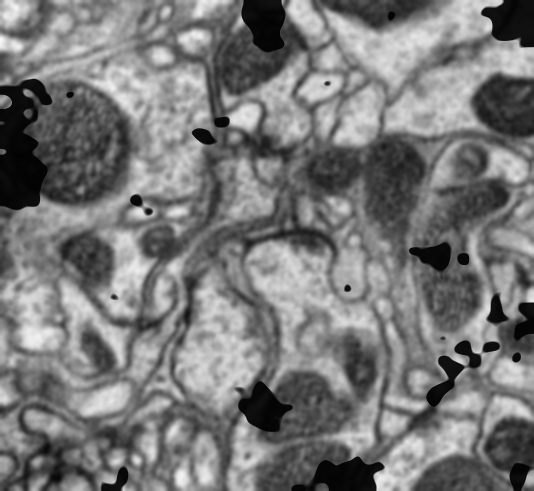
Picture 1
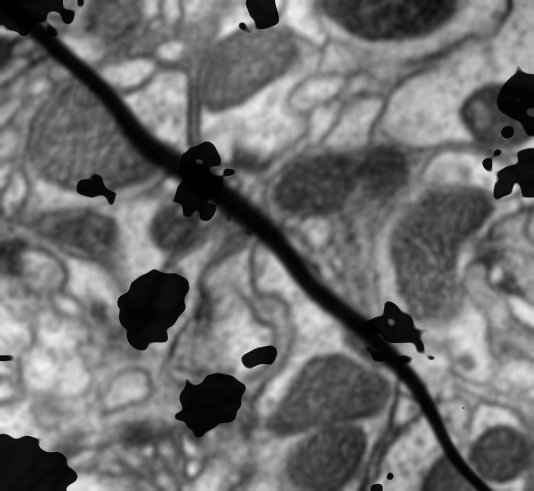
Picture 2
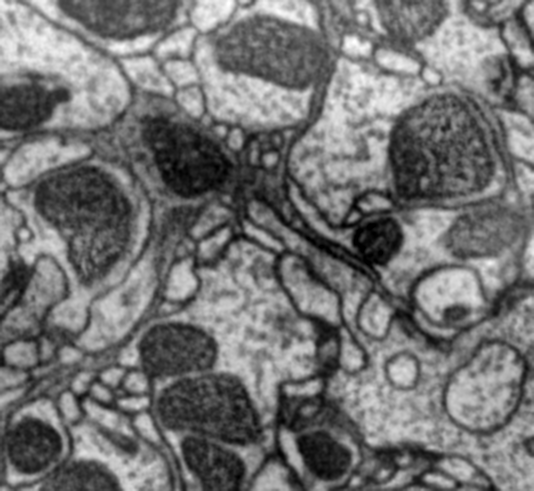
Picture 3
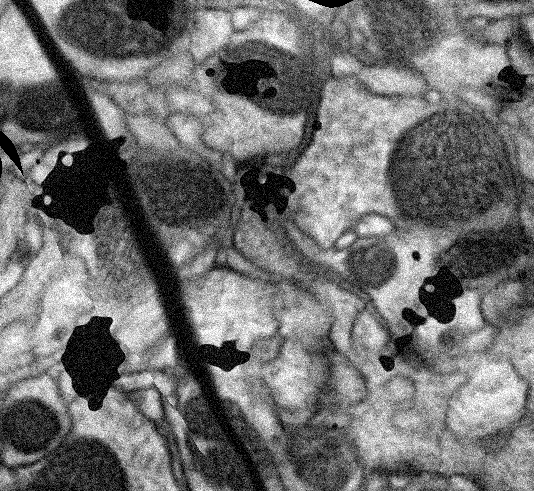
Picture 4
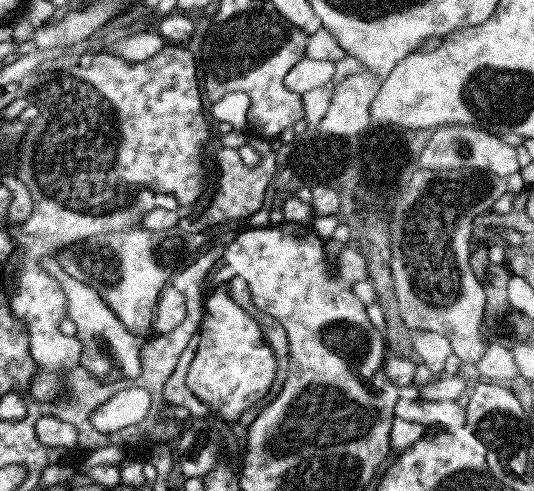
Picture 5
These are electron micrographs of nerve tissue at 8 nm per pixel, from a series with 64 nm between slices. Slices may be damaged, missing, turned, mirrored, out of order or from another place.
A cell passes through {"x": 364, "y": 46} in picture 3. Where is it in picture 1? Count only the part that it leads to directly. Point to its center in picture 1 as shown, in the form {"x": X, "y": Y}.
{"x": 195, "y": 42}

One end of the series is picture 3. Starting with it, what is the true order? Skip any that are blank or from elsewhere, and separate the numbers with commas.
3, 4, 2, 5, 1

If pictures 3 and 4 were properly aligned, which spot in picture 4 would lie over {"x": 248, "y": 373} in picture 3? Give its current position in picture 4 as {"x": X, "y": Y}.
{"x": 240, "y": 397}

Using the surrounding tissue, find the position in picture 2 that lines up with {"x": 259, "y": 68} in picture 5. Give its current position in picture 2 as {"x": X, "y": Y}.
{"x": 259, "y": 90}

